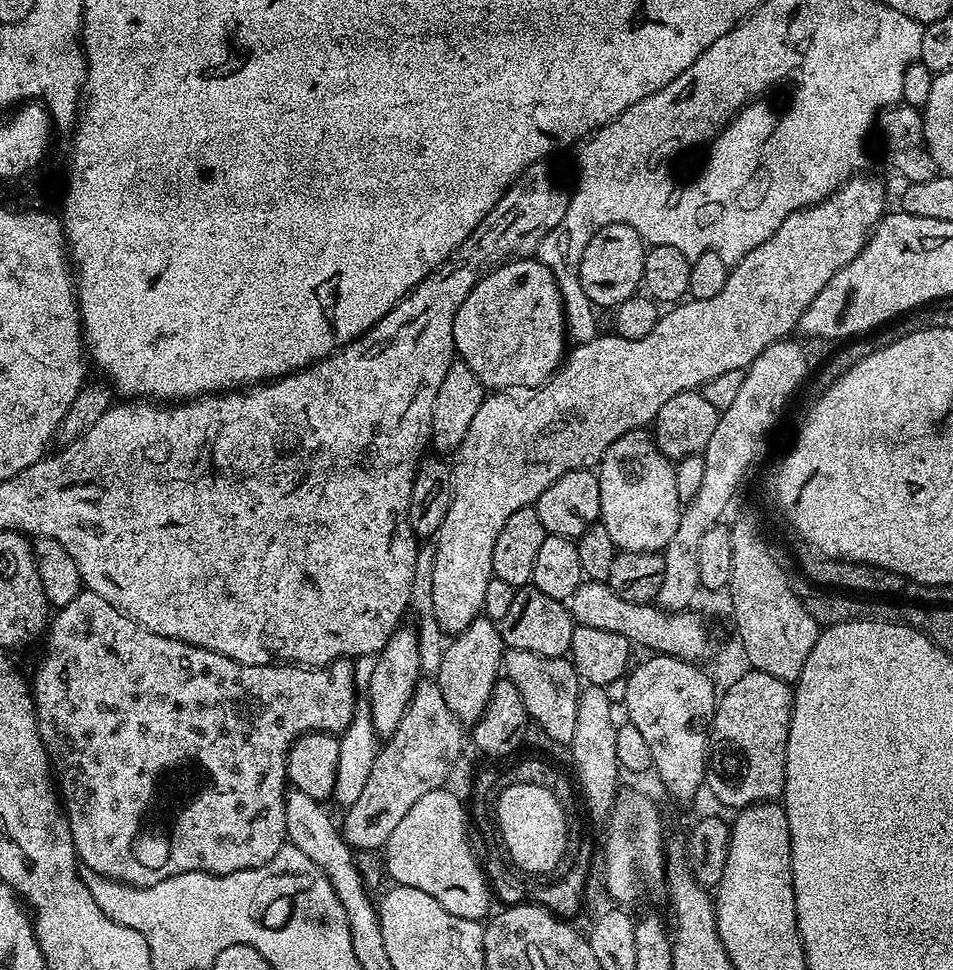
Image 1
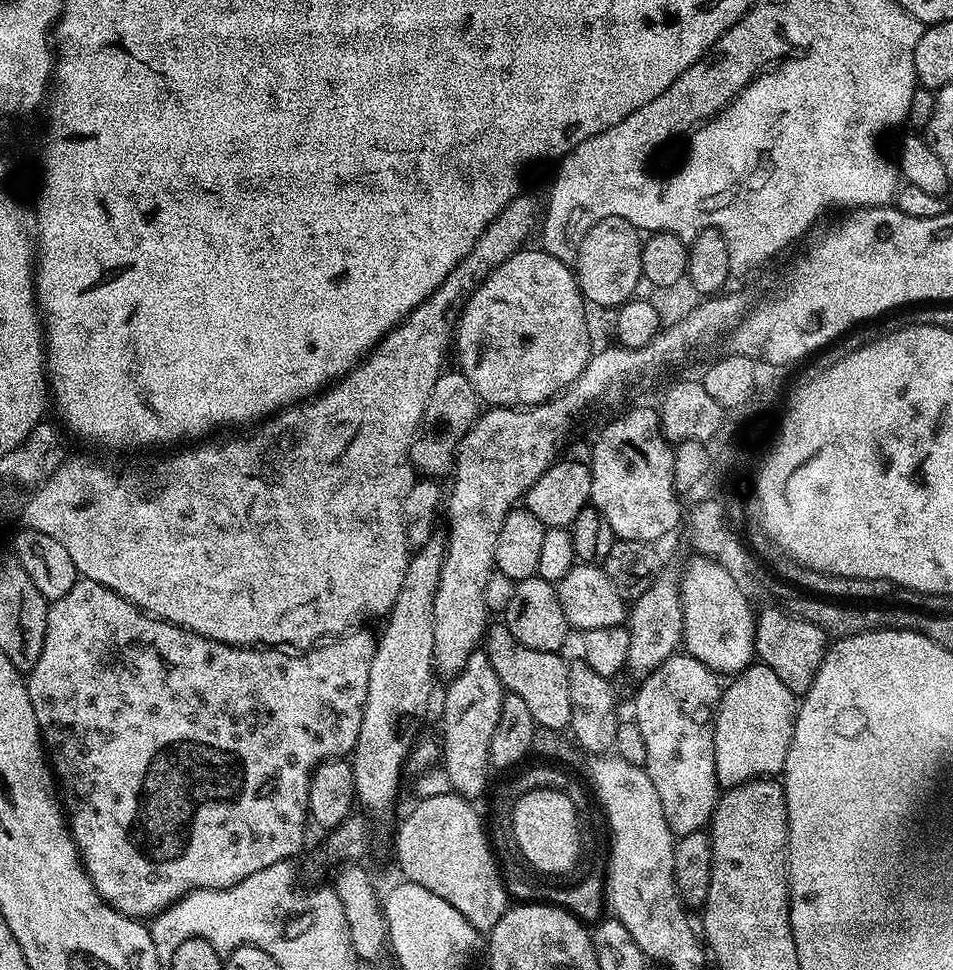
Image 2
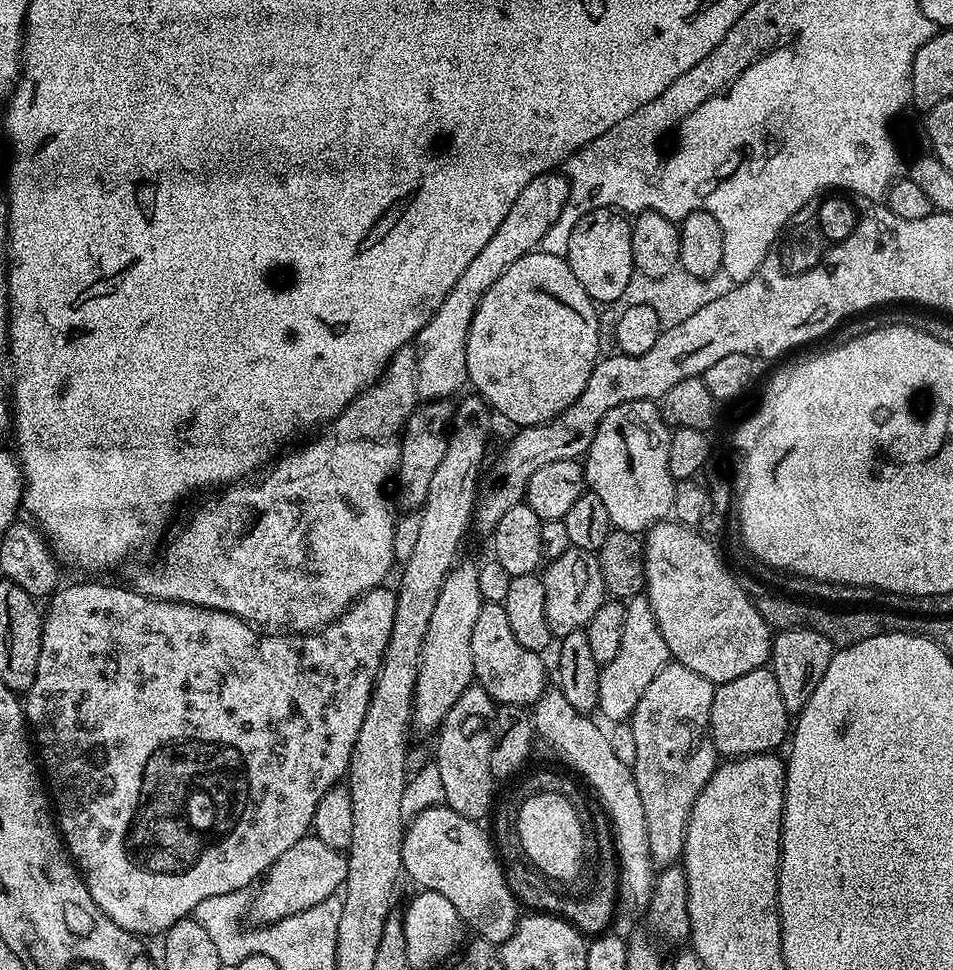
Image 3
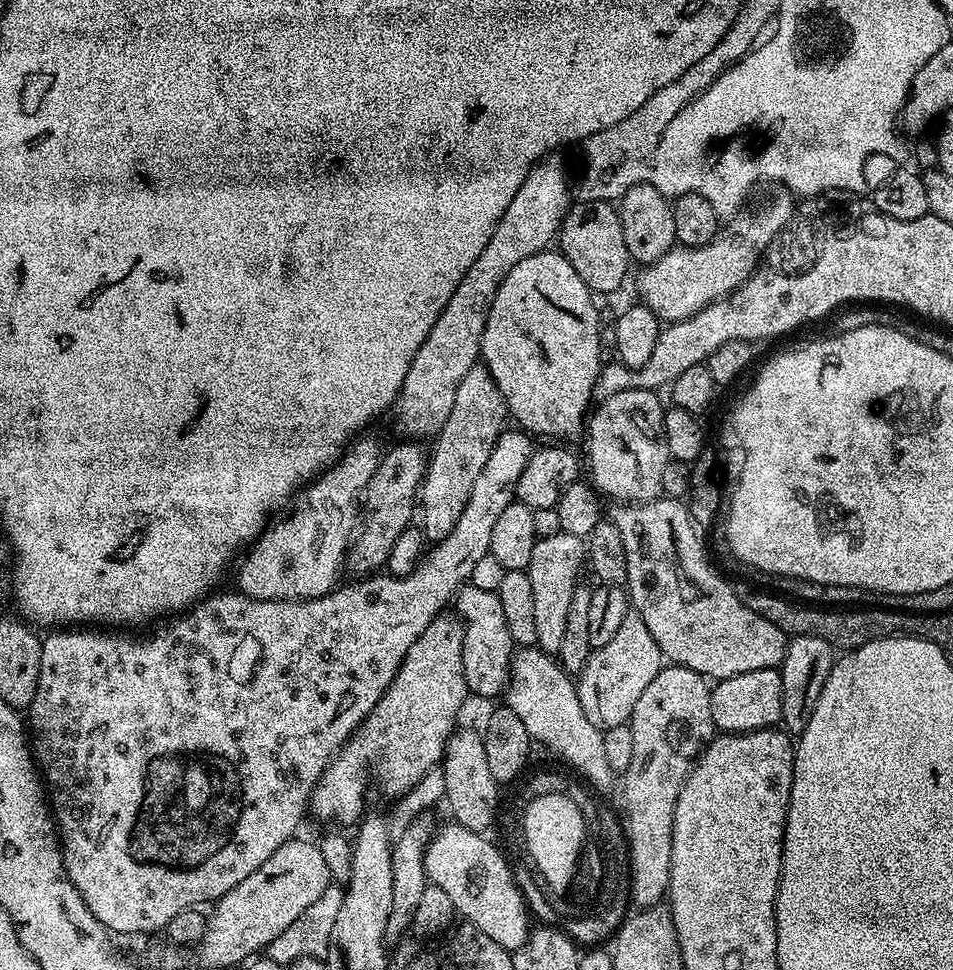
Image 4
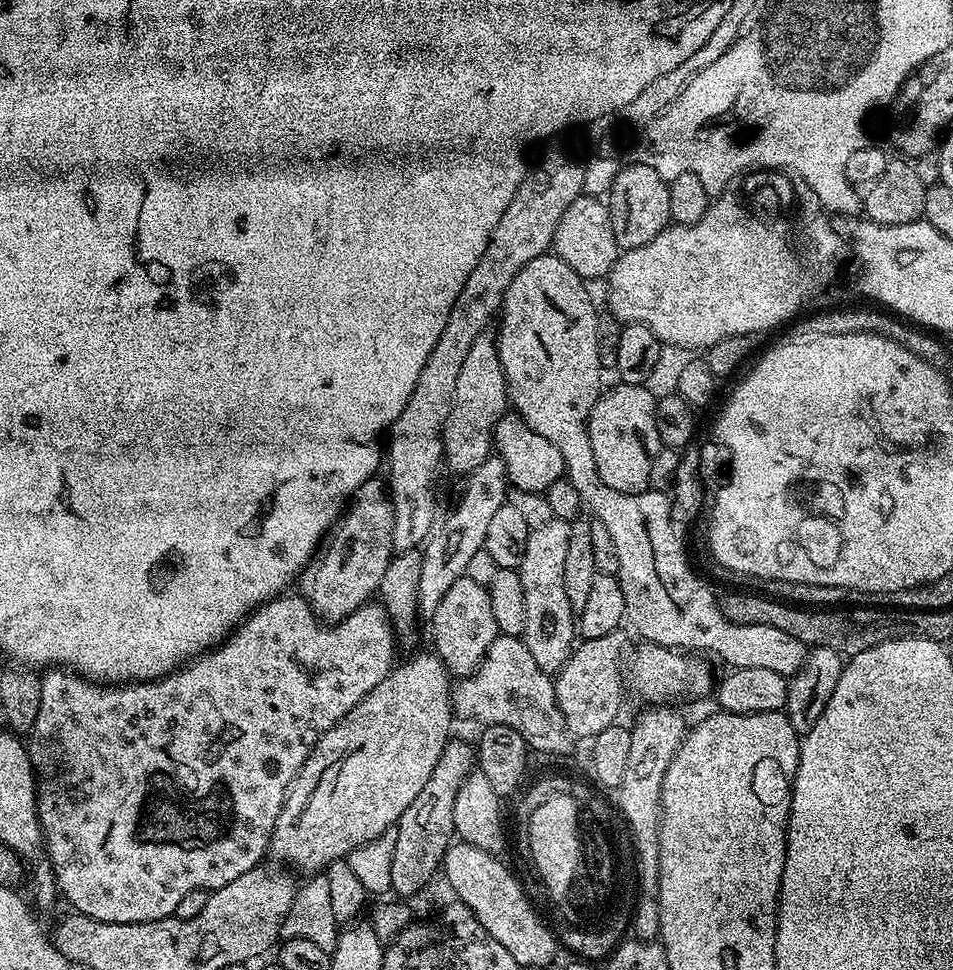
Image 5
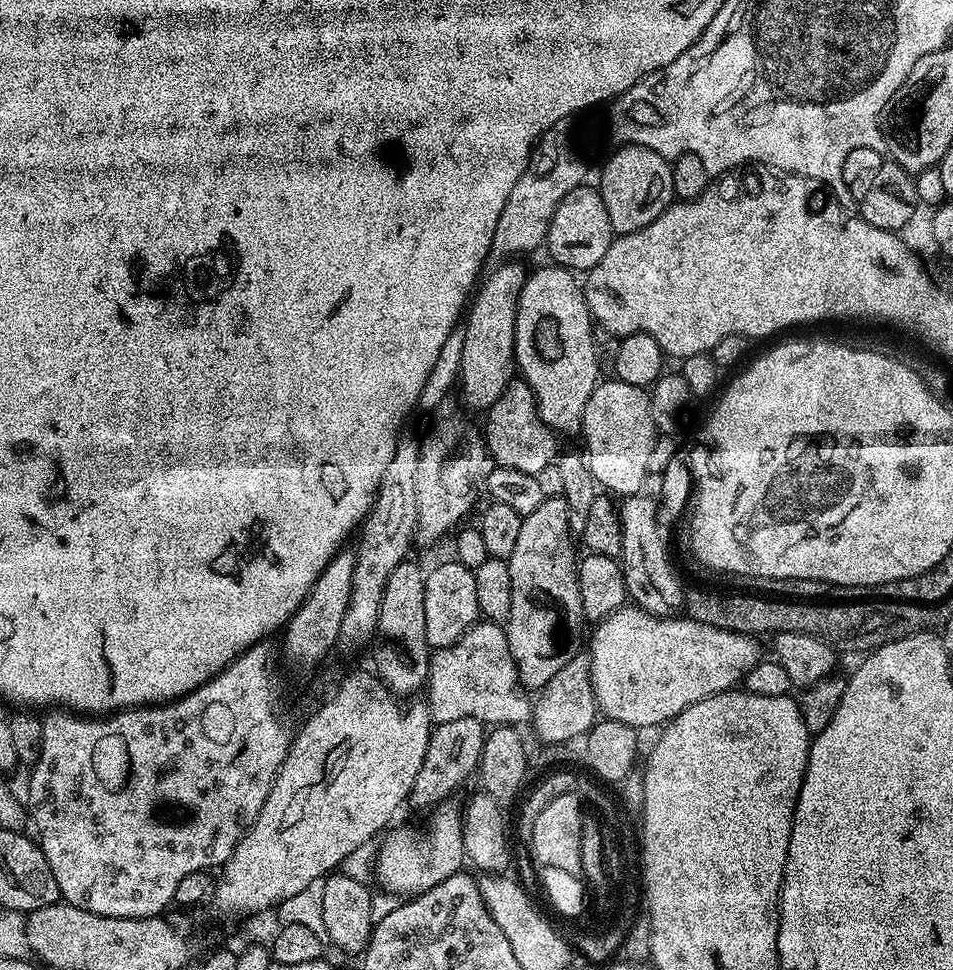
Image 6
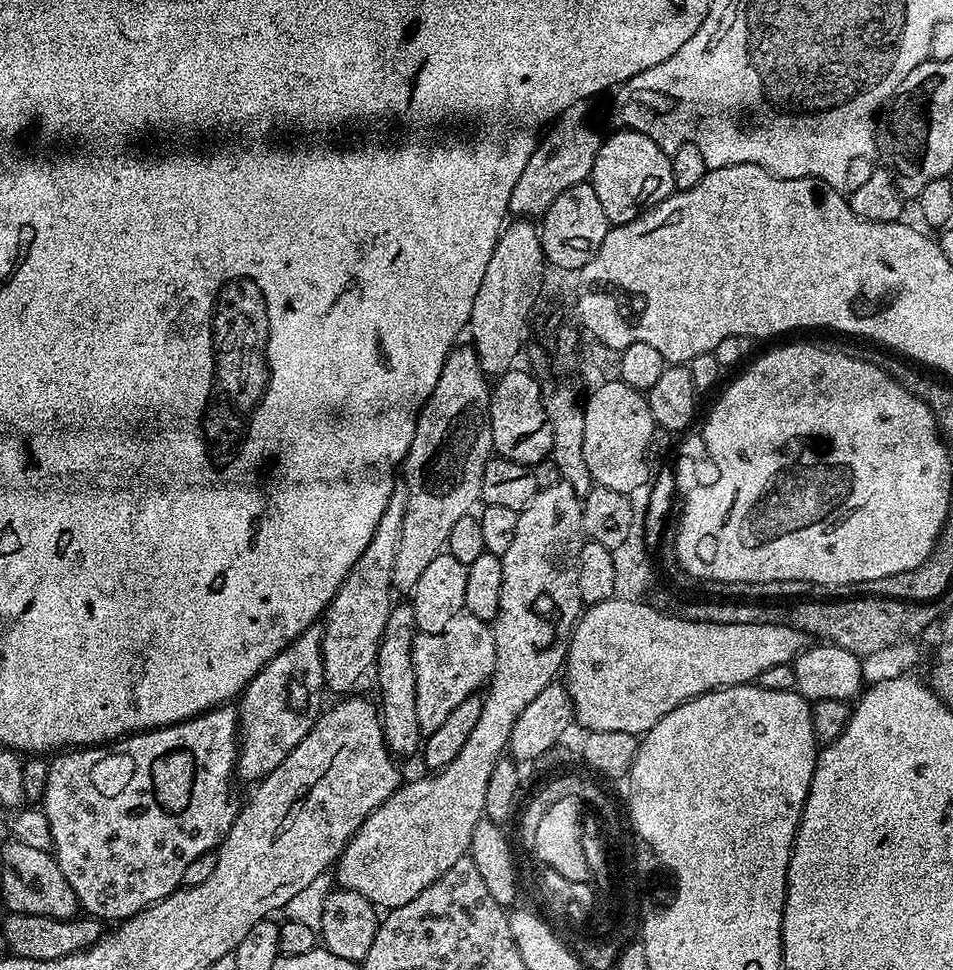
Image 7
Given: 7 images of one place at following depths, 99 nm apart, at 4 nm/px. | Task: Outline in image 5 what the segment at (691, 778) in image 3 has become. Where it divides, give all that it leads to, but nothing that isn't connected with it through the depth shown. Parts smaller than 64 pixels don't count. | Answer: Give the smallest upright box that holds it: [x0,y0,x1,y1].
[615,706,686,940]

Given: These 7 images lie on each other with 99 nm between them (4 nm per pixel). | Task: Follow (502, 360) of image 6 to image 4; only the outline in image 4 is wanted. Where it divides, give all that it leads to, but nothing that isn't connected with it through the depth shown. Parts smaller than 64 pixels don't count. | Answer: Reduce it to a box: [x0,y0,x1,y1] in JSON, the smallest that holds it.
[418,366,506,541]

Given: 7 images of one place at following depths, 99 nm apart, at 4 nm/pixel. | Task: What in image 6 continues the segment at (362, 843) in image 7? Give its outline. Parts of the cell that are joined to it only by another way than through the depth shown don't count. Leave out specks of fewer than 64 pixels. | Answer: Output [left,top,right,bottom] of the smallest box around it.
[376,496,586,898]

